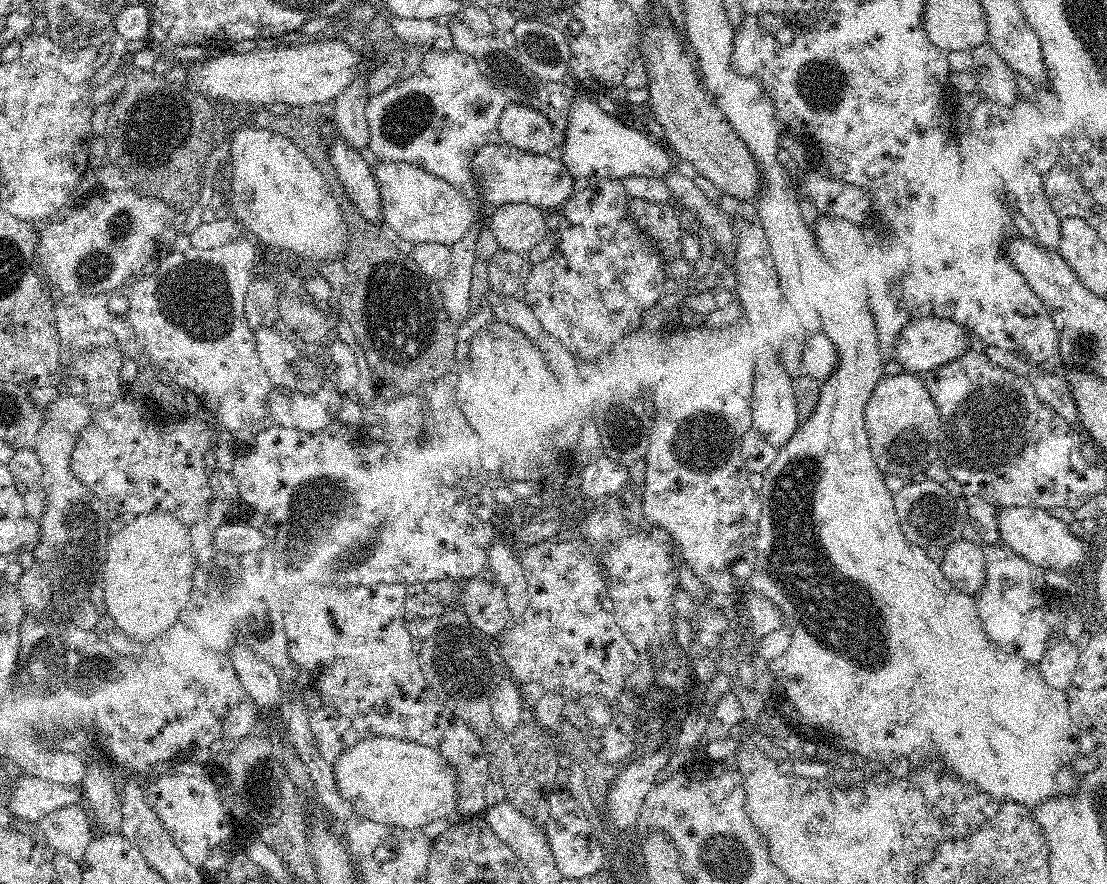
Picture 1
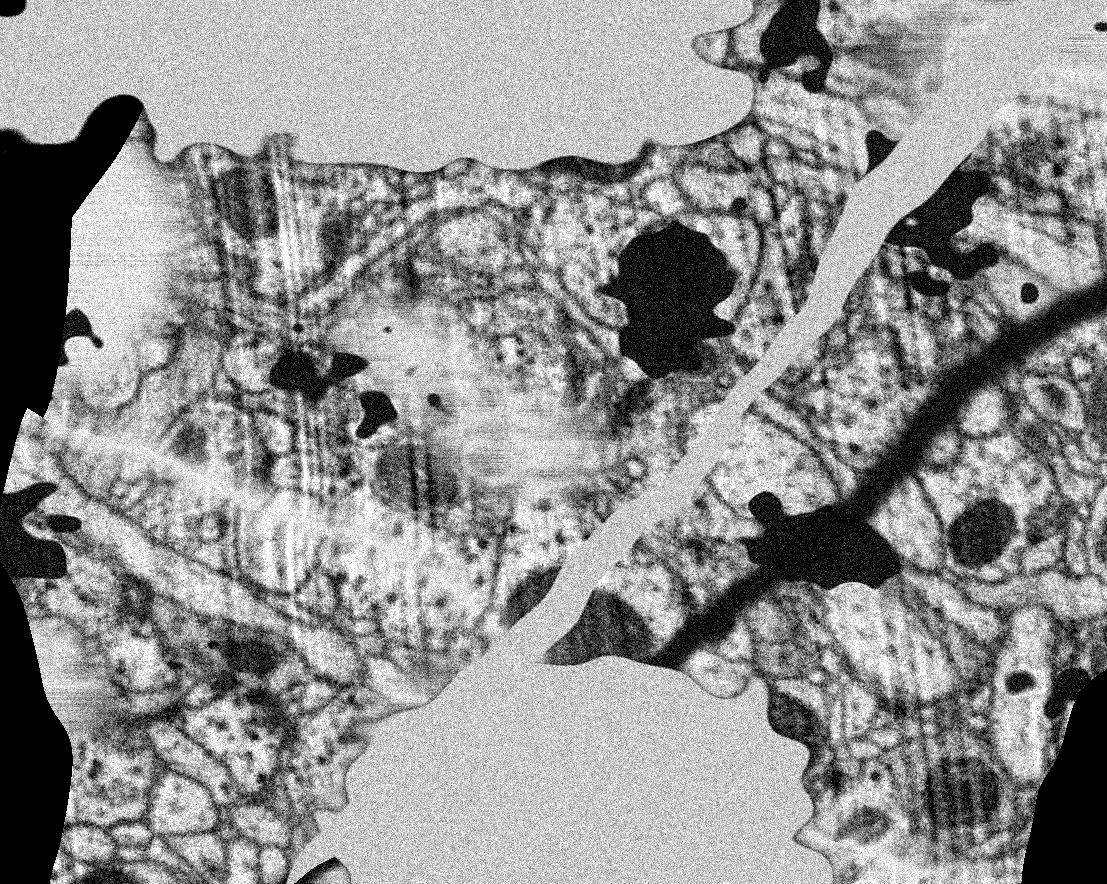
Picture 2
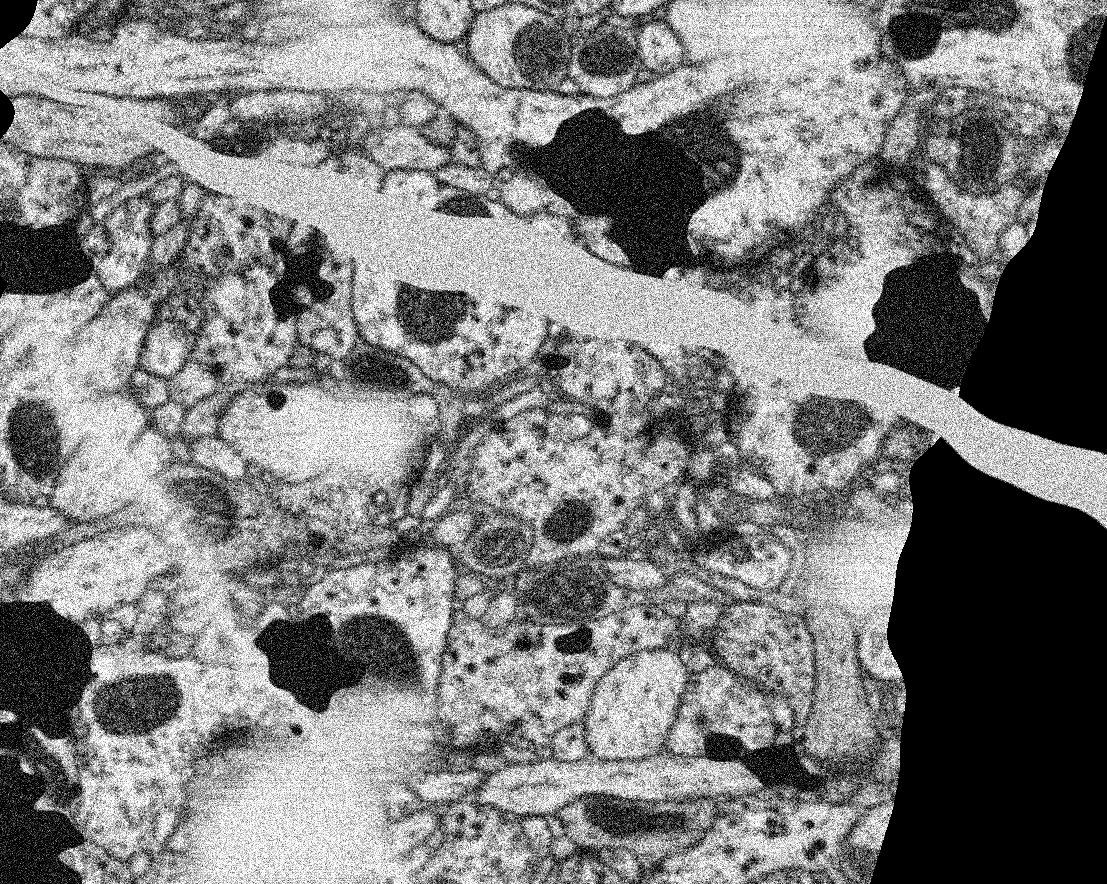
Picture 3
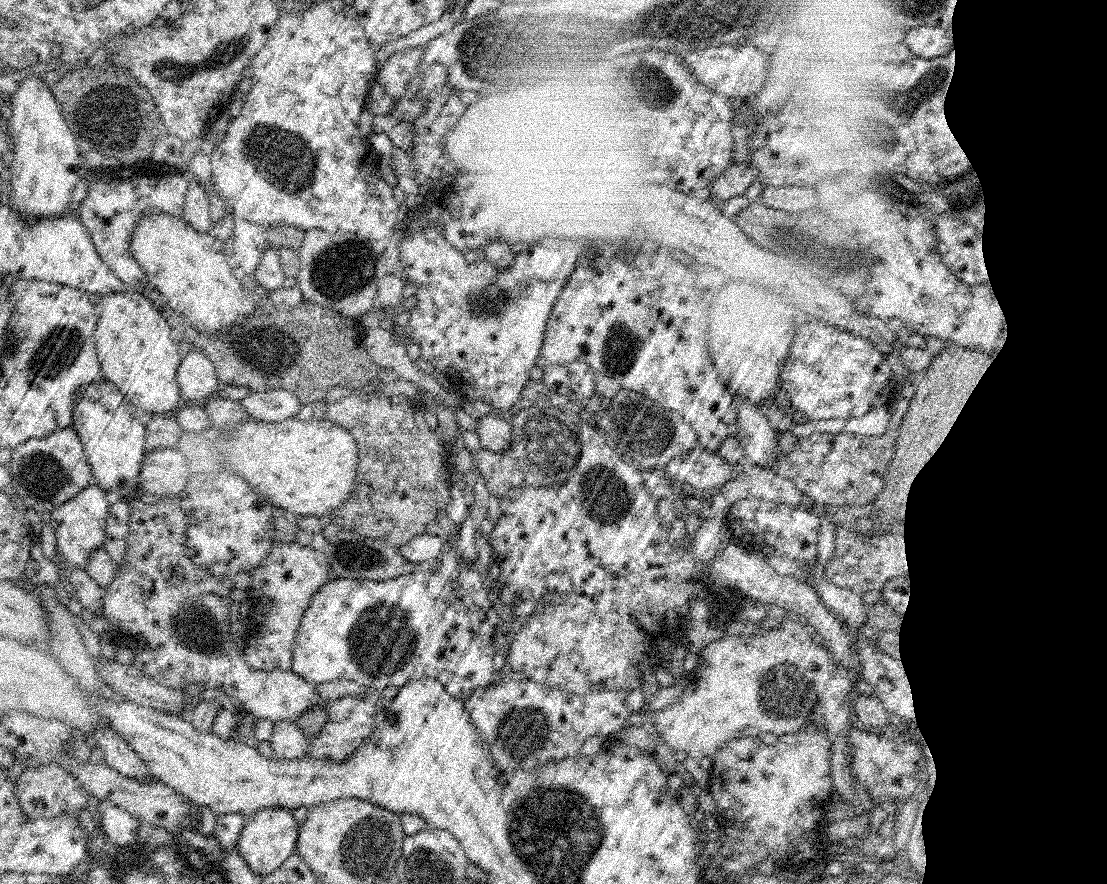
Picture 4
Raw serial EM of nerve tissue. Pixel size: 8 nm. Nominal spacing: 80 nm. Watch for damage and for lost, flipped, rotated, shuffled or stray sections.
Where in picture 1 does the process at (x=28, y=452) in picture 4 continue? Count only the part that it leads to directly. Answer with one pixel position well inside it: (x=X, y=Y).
(x=524, y=127)

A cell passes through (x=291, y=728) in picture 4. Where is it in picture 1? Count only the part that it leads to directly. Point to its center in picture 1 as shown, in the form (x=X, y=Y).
(x=819, y=357)

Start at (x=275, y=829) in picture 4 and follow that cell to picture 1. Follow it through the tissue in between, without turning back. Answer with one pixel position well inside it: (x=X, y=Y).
(x=926, y=344)

